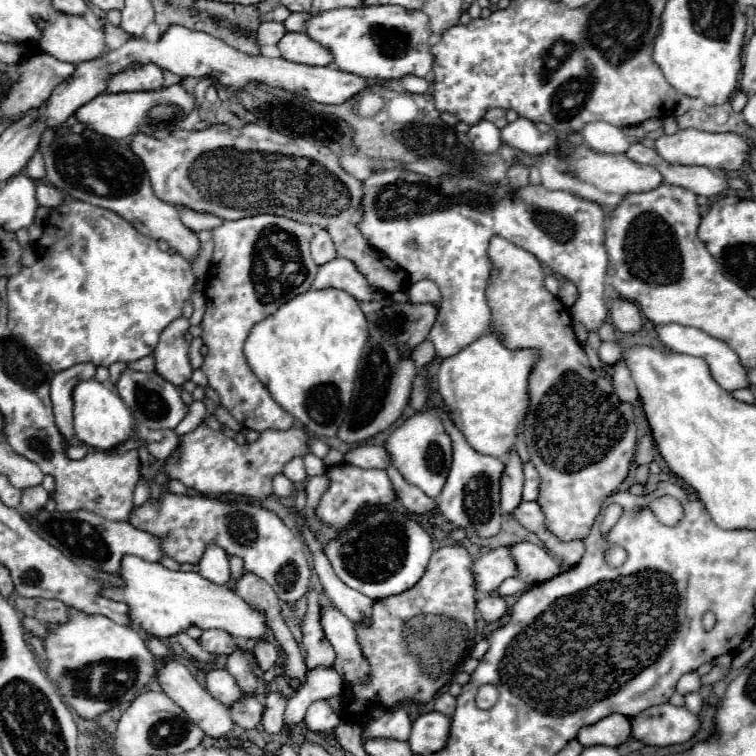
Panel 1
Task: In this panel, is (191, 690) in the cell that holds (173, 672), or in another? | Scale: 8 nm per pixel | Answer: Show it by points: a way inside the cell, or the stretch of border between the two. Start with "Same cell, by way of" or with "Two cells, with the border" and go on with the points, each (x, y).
Same cell, by way of (180, 682)

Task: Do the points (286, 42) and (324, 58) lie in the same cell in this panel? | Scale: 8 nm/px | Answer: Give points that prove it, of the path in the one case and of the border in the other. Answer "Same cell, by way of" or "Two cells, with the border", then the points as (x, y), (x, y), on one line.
Same cell, by way of (295, 47)

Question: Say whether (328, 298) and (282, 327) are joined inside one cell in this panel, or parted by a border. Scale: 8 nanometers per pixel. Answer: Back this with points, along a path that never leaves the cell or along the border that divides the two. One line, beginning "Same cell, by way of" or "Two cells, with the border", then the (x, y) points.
Same cell, by way of (289, 329)

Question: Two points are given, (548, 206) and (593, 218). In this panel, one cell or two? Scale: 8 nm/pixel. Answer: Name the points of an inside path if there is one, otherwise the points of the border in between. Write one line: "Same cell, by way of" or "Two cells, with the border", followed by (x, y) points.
Same cell, by way of (588, 205)

